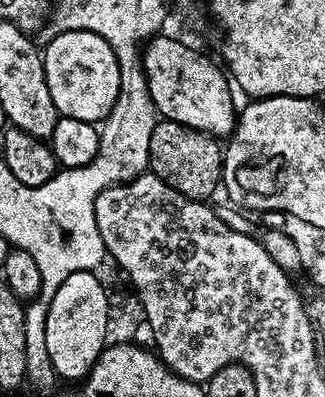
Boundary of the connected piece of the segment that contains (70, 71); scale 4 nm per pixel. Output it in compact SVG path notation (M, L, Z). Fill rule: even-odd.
M57 31L52 35L54 37L43 45L43 56L47 91L51 91L58 114L71 119L104 122L121 90L121 72L115 51L111 51L107 39L91 31Z

